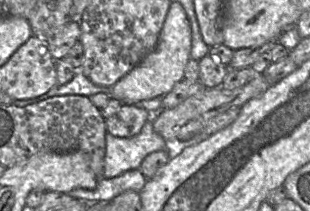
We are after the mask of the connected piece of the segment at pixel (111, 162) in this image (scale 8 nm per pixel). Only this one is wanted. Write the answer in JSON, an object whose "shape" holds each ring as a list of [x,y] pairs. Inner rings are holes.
{"shape":[[[152,119],[133,137],[121,138],[107,132],[105,143],[104,178],[113,178],[126,171],[139,169],[148,154],[168,149],[163,137],[154,130]]]}

